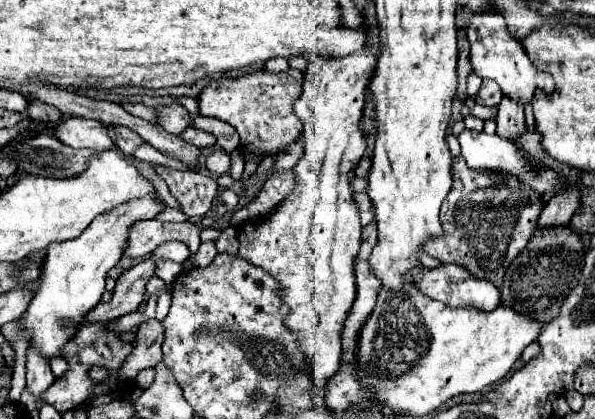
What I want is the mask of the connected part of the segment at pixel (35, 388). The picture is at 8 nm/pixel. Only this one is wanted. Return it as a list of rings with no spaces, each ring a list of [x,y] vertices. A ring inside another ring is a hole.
[[[30,351],[26,357],[26,389],[34,395],[36,403],[42,401],[42,393],[56,381],[50,371],[50,365],[36,351]]]

